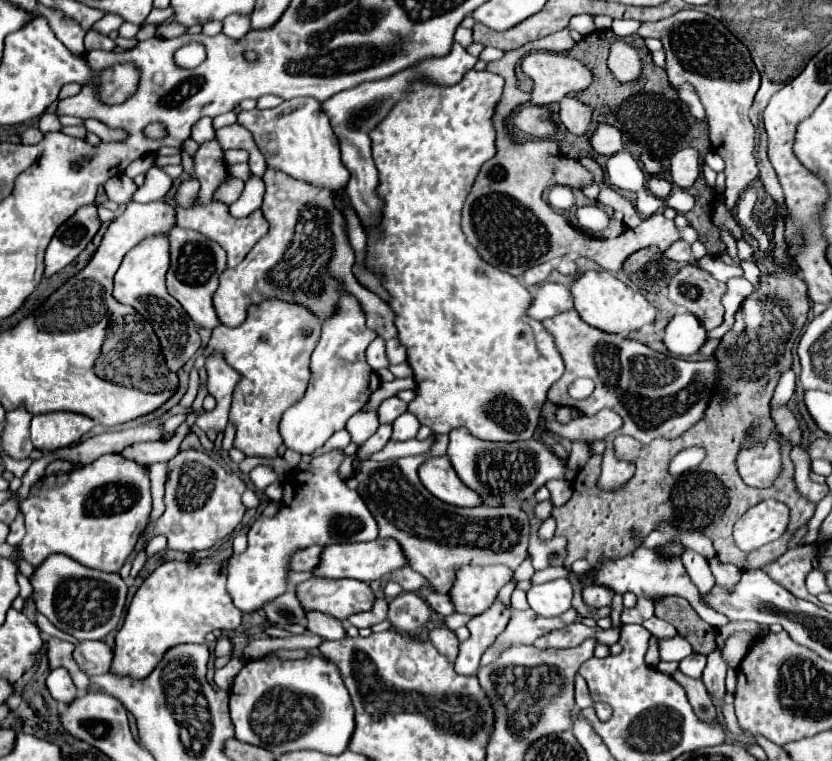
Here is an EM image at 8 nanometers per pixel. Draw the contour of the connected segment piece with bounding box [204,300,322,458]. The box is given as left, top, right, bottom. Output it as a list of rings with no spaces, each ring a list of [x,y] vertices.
[[[264,300],[252,304],[246,322],[238,328],[218,326],[212,330],[212,338],[206,356],[212,350],[220,350],[226,362],[240,374],[240,382],[234,388],[230,420],[236,424],[234,448],[246,456],[278,458],[282,436],[278,432],[280,418],[286,408],[306,392],[310,380],[310,356],[318,344],[322,332],[322,320],[314,316],[302,304],[286,304],[282,300]]]

